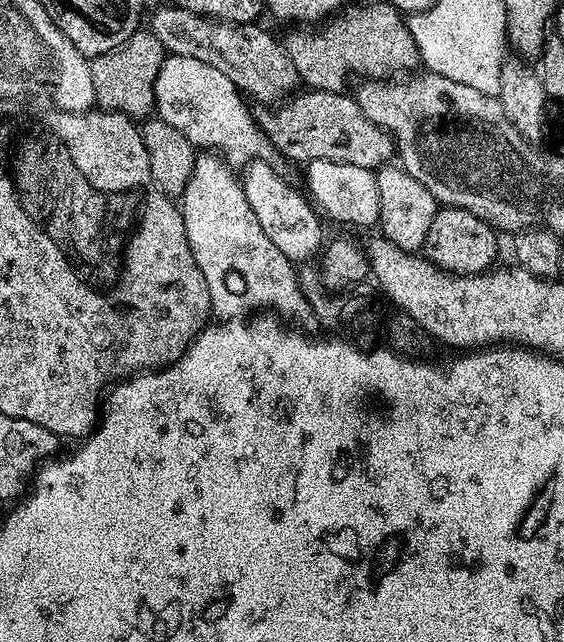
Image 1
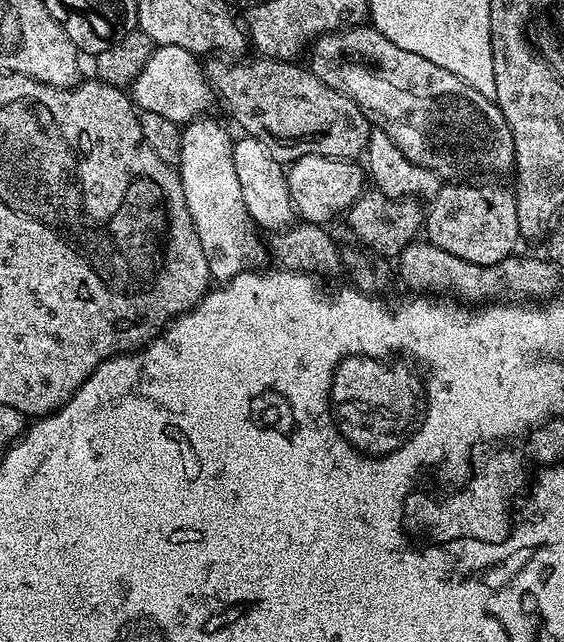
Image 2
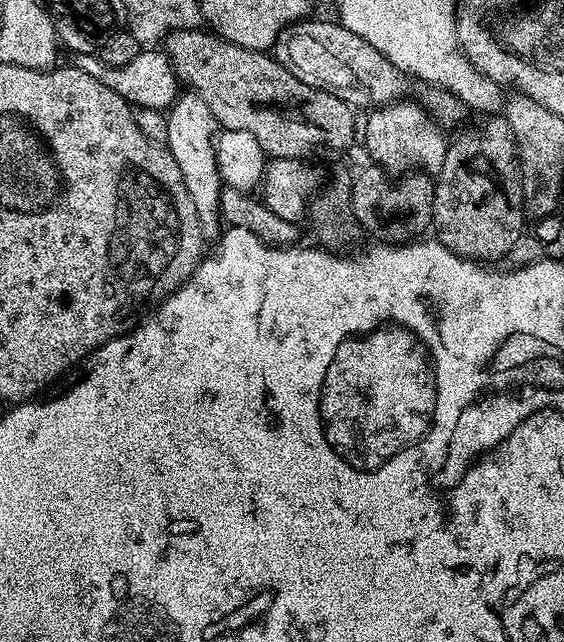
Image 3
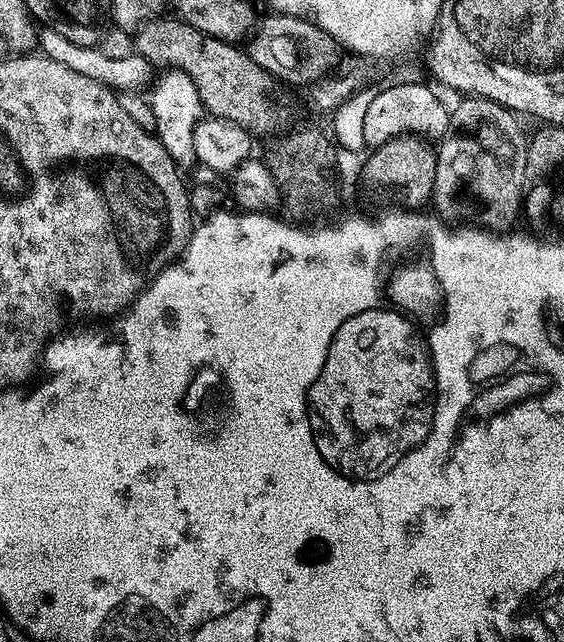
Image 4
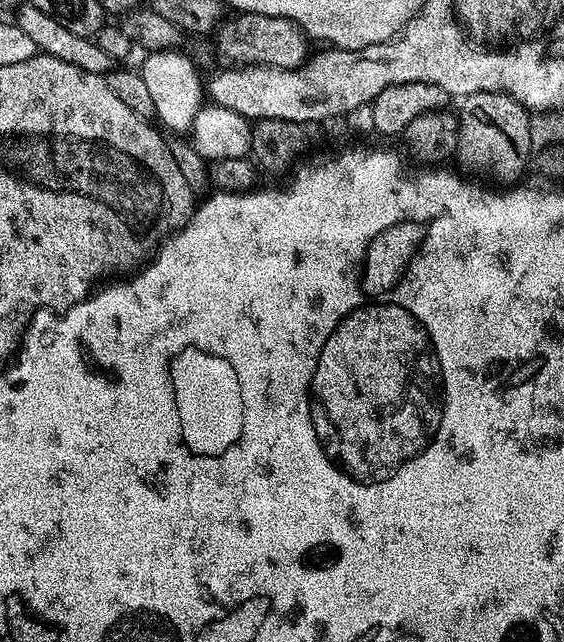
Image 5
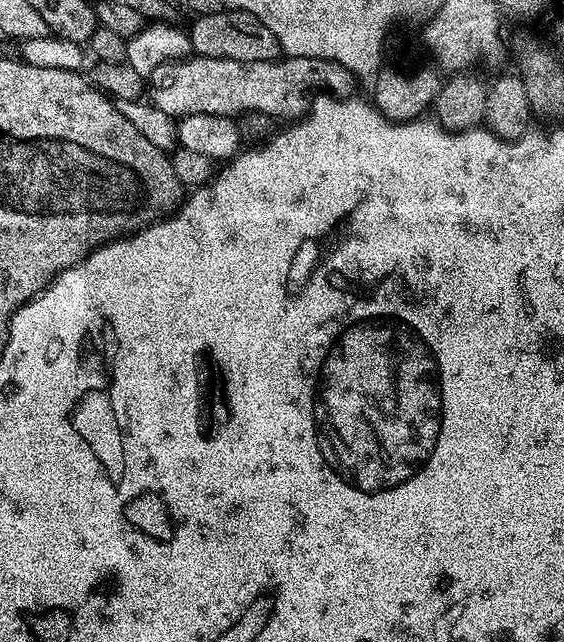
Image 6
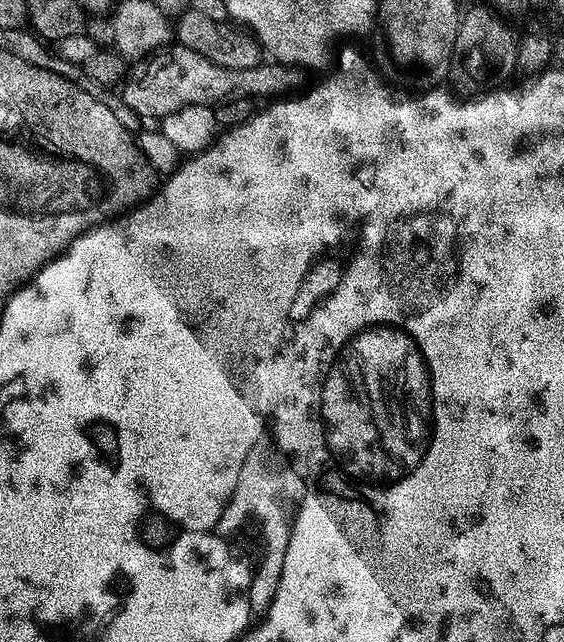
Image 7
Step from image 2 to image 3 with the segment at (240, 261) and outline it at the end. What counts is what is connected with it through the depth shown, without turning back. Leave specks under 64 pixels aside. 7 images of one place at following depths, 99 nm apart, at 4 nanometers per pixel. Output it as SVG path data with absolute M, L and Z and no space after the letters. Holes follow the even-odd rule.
M192 90L177 95L176 103L167 109L168 118L168 152L178 162L178 170L182 170L182 182L186 182L186 190L190 194L190 202L194 202L194 210L200 219L200 228L205 237L216 238L222 232L220 217L220 195L222 181L216 165L216 142L218 125L214 114L210 112L202 98Z

